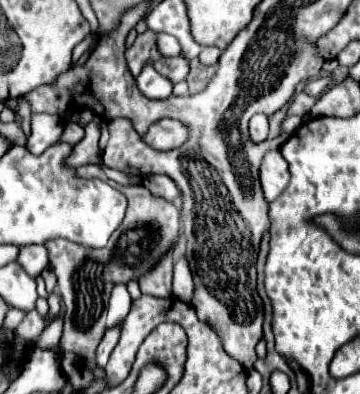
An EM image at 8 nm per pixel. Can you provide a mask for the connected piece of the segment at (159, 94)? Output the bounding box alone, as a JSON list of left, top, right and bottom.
[137,66,173,100]

